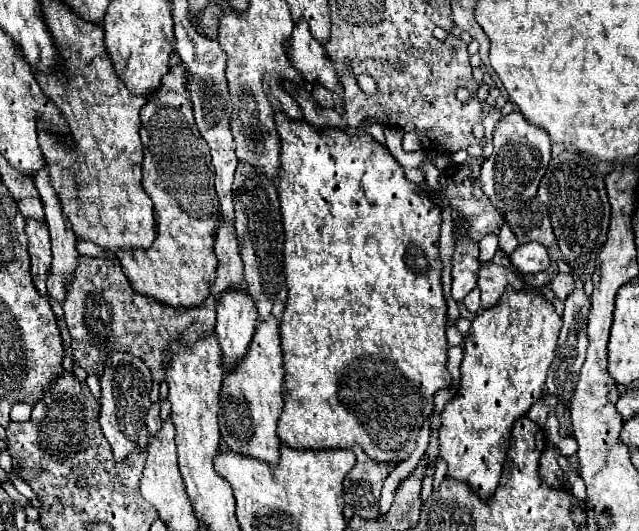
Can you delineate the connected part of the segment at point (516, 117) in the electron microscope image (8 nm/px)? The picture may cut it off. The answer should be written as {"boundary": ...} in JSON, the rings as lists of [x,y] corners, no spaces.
{"boundary":[[[511,112],[499,120],[493,130],[493,154],[483,162],[481,184],[493,204],[507,212],[507,208],[521,208],[523,202],[537,194],[537,186],[551,160],[551,138],[543,128],[531,126],[521,112]]]}

